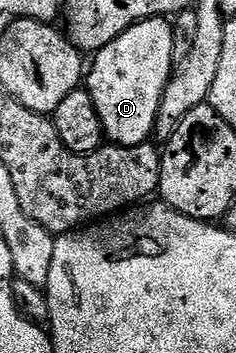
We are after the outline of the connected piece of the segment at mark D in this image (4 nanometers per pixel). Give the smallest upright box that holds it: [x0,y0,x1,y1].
[85,18,174,146]

